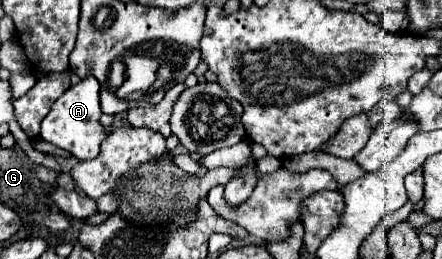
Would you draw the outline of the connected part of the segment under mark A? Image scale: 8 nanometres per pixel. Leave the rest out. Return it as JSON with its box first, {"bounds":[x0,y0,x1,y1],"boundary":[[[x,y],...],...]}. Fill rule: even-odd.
{"bounds":[41,75,107,159],"boundary":[[[87,75],[77,85],[71,85],[51,107],[49,115],[41,123],[41,137],[77,159],[93,159],[99,151],[101,139],[107,135],[107,131],[99,125],[99,81],[93,79],[93,75]]]}

